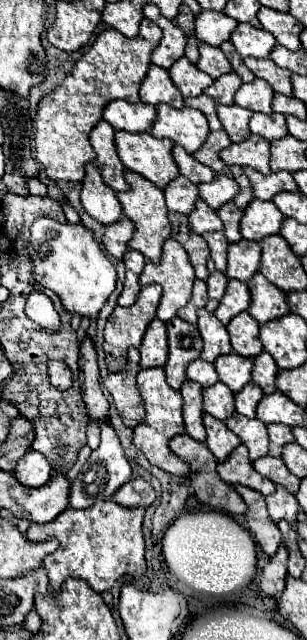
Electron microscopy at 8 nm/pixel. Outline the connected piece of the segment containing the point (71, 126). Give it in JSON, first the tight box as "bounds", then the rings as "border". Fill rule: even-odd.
{"bounds":[35,19,161,181],"border":[[[143,19],[139,35],[129,39],[115,29],[105,29],[97,35],[91,49],[73,65],[65,81],[39,101],[35,117],[35,159],[45,167],[49,179],[81,181],[85,163],[95,159],[89,145],[91,129],[101,121],[105,105],[113,99],[139,101],[139,87],[151,65],[151,49],[161,39],[161,29]]]}

